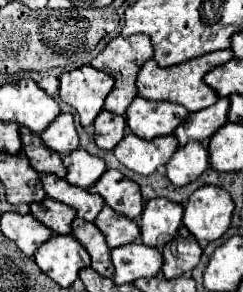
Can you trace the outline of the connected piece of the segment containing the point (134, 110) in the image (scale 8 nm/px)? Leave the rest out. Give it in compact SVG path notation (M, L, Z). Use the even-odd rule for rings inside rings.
M140 96L132 100L126 110L126 120L130 130L140 138L156 138L172 134L174 128L186 118L188 110L174 102L150 102Z

